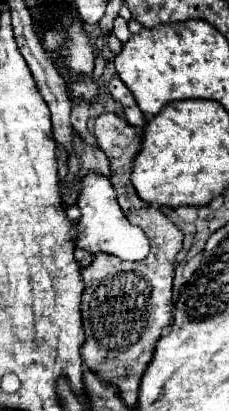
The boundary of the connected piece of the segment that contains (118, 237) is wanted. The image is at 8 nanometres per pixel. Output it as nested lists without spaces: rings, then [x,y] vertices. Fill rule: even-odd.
[[[88,172],[86,176],[82,176],[76,206],[80,208],[80,218],[74,224],[76,248],[82,248],[90,254],[106,252],[106,254],[118,256],[120,260],[134,260],[134,262],[142,260],[148,254],[150,246],[148,246],[146,234],[142,232],[142,228],[136,228],[134,224],[130,224],[122,214],[116,202],[116,192],[108,176],[102,176],[98,172]]]

